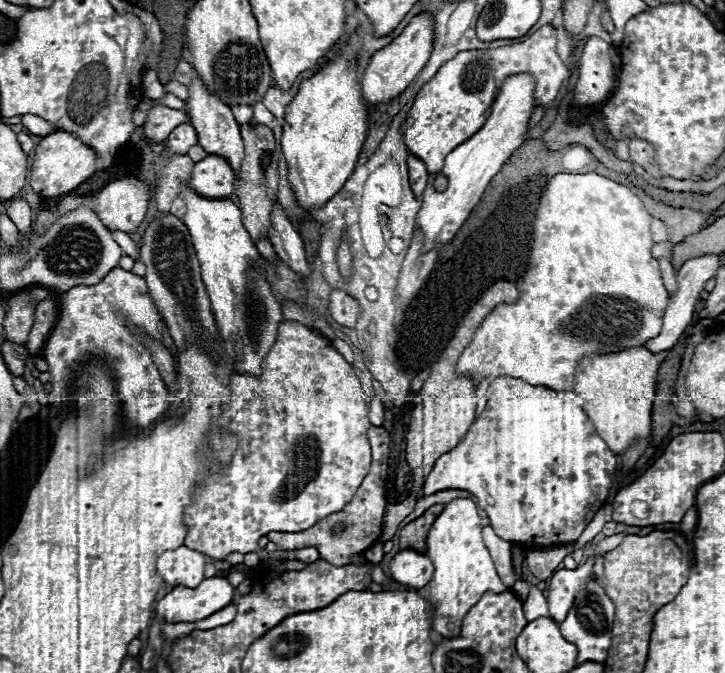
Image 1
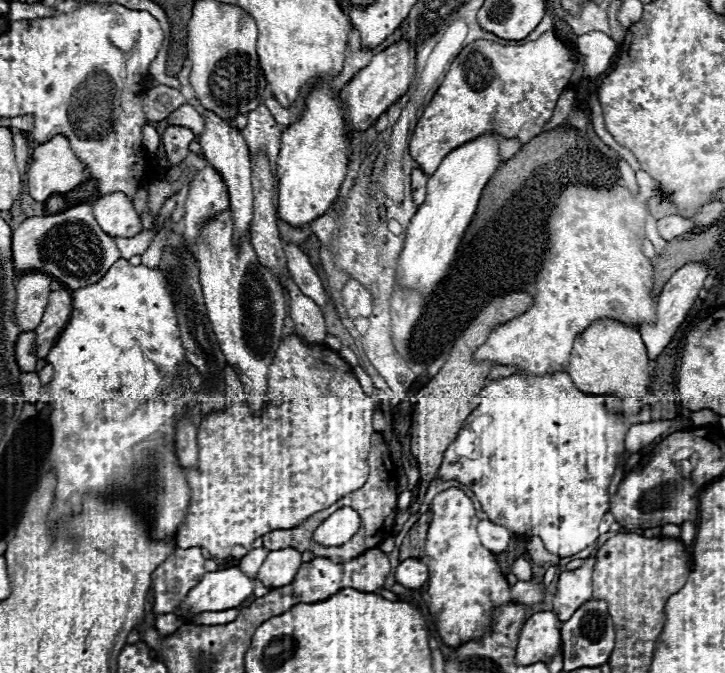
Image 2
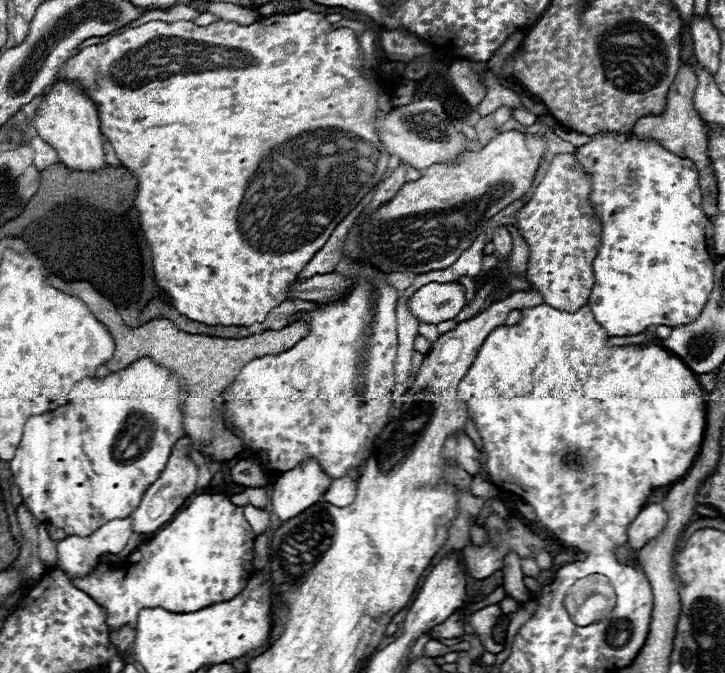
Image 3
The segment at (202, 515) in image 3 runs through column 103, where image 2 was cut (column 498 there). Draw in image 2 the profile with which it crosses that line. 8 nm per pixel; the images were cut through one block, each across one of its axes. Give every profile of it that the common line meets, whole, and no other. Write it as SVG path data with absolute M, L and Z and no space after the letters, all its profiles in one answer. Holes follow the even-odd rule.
M458 488L438 494L432 502L432 522L426 538L426 556L422 562L430 570L430 580L424 592L428 594L430 610L434 612L440 638L448 646L460 646L480 638L490 626L490 612L512 602L510 586L502 578L496 556L480 544L476 534L478 518L472 500Z

